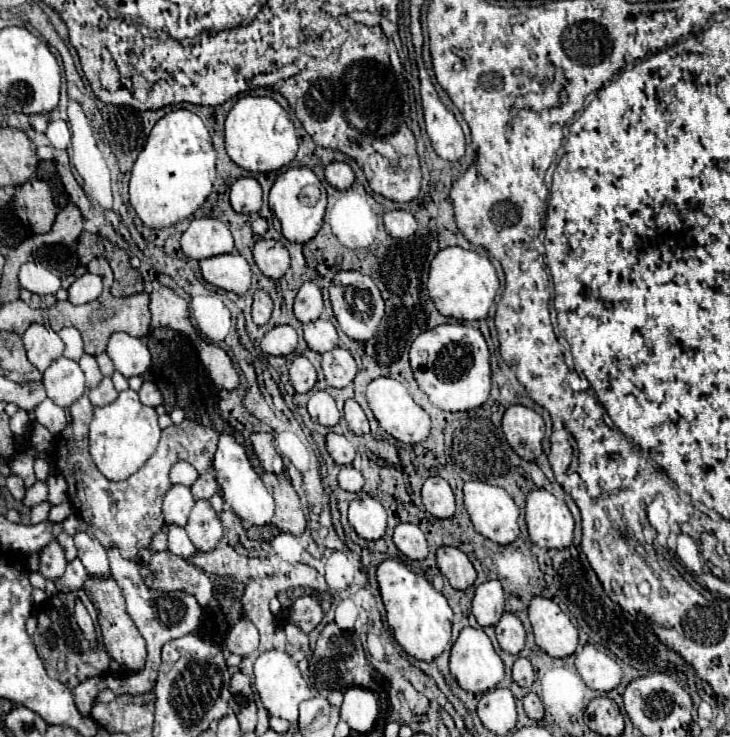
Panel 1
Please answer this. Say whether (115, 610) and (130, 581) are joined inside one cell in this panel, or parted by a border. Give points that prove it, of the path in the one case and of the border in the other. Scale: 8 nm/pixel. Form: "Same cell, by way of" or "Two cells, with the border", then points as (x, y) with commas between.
Two cells, with the border (111, 576), (117, 580), (119, 587), (121, 587), (125, 596), (126, 612), (129, 613), (130, 620), (133, 620), (143, 639)

